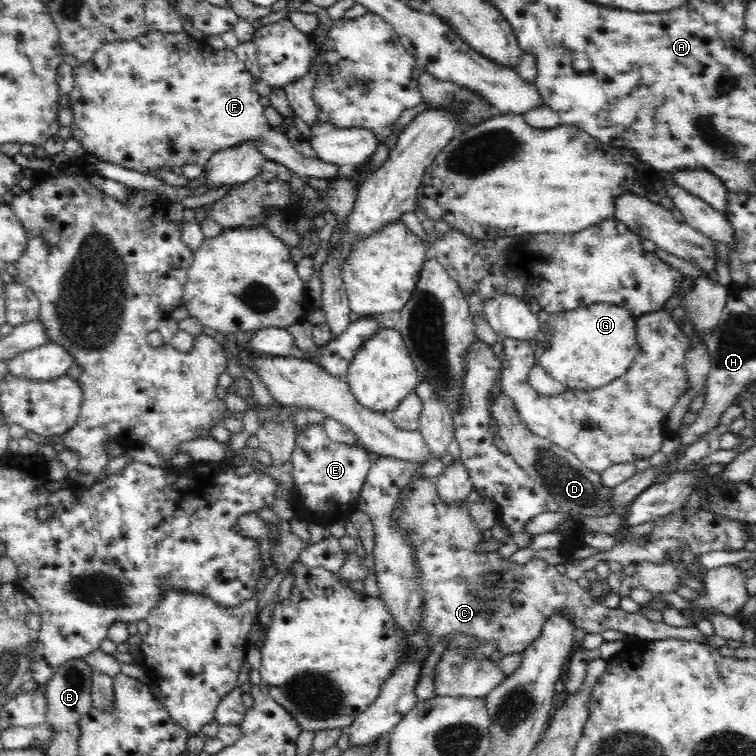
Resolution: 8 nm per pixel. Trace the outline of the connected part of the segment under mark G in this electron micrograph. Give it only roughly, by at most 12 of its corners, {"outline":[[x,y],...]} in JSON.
{"outline":[[596,303],[550,313],[536,361],[593,390],[635,357],[635,319]]}

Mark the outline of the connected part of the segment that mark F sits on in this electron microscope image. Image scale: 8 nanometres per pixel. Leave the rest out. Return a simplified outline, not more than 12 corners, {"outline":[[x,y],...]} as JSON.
{"outline":[[149,29],[73,70],[73,138],[147,174],[254,139],[303,180],[228,50]]}

